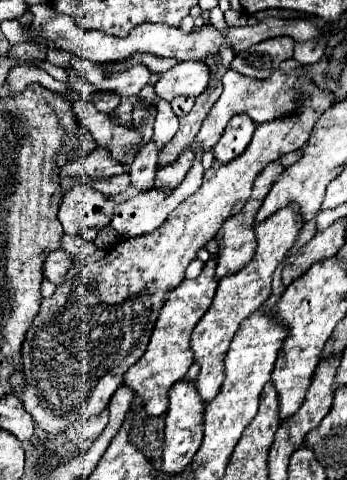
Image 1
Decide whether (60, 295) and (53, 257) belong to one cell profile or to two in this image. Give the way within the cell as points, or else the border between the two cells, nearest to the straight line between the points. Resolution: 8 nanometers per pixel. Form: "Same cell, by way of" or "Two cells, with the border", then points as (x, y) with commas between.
Two cells, with the border (56, 286), (59, 286), (60, 284), (62, 284), (63, 281), (65, 281), (68, 270), (73, 266), (73, 262)

